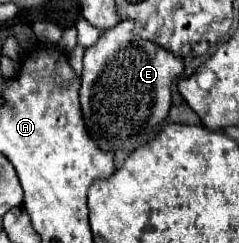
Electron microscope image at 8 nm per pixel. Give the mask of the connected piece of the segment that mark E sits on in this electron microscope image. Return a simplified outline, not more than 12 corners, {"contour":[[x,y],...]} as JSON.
{"contour":[[133,20],[85,50],[81,110],[103,150],[147,144],[183,58]]}

